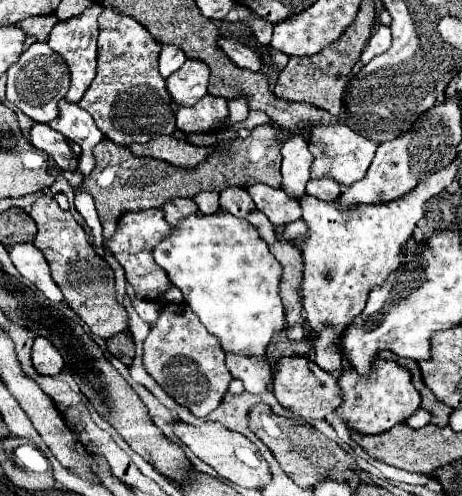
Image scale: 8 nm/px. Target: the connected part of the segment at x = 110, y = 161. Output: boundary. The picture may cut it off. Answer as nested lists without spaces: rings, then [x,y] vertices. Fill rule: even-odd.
[[[272,124],[256,126],[248,138],[234,138],[218,144],[218,150],[212,156],[208,156],[198,168],[192,170],[176,168],[168,162],[154,158],[136,158],[130,154],[128,148],[118,146],[110,140],[102,140],[94,148],[94,158],[96,158],[94,170],[88,176],[84,176],[82,184],[76,186],[74,192],[88,192],[94,198],[96,212],[104,228],[104,238],[110,238],[112,232],[116,230],[116,220],[124,212],[160,208],[174,198],[194,198],[204,190],[222,192],[224,188],[230,186],[248,188],[258,182],[268,184],[272,188],[280,188],[282,156],[280,156],[278,130],[280,128]]]

